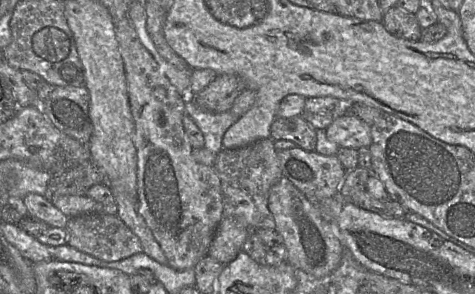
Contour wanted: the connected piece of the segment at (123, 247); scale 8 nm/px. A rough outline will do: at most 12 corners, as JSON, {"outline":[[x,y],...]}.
{"outline":[[117,215],[72,217],[68,245],[106,262],[143,252]]}

